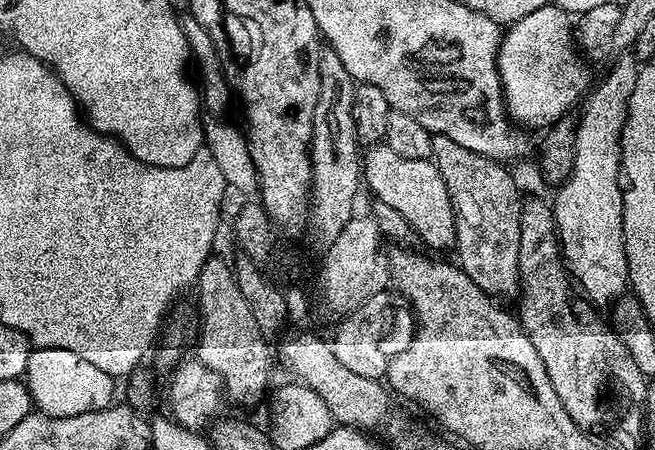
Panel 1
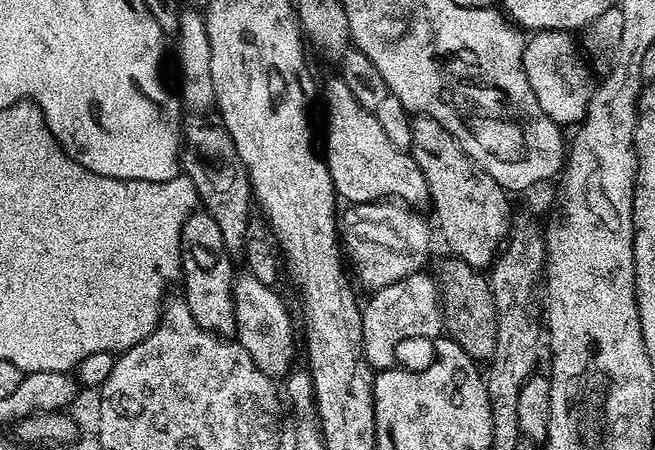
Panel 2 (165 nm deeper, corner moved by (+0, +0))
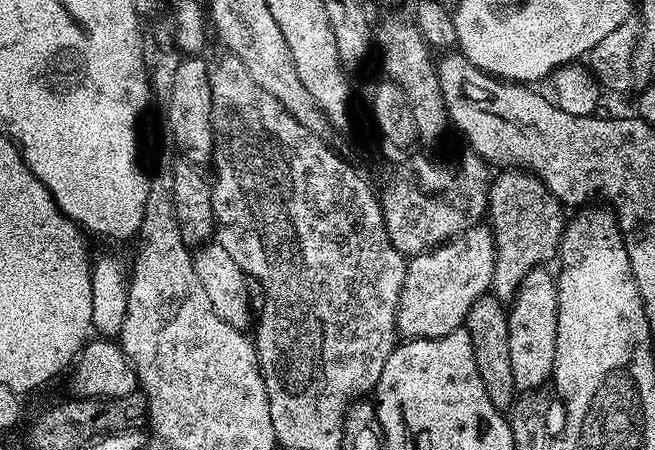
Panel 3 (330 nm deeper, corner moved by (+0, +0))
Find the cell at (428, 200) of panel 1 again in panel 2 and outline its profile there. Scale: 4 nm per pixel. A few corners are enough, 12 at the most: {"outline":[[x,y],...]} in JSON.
{"outline":[[344,80],[322,84],[322,155],[349,205],[417,210],[428,187]]}

